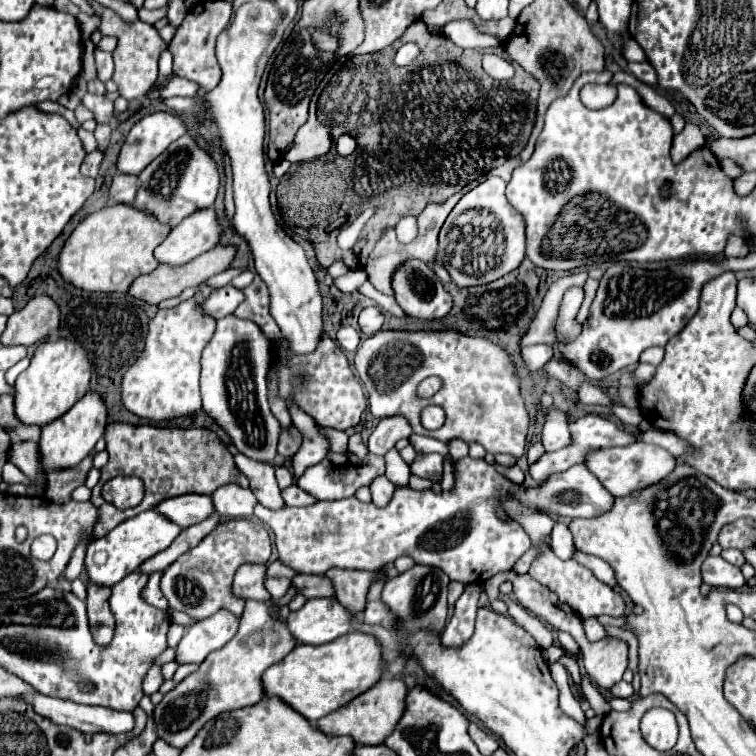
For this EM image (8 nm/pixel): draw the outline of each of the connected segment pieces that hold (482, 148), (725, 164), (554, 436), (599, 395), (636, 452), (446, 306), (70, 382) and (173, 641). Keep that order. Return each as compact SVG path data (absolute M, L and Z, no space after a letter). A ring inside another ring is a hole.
M414 22L406 30L406 34L398 38L390 48L378 54L352 56L330 78L318 100L318 120L326 124L330 132L338 132L338 136L342 136L344 120L336 120L336 116L346 116L346 134L356 138L358 148L346 158L340 158L336 148L332 148L326 156L302 164L292 164L292 172L288 172L276 188L278 206L286 224L300 226L300 236L314 244L320 266L328 268L334 260L342 258L348 264L358 264L362 268L366 260L364 246L374 244L376 234L380 232L380 216L386 216L388 210L390 224L396 224L402 214L418 216L426 208L426 204L444 202L446 198L468 186L472 180L482 178L484 174L488 174L488 170L504 164L510 156L516 156L524 150L536 118L540 84L516 62L512 62L516 74L510 80L498 82L490 78L482 68L484 52L486 50L458 48L450 38L444 38L444 34L428 34L422 22ZM410 40L418 42L422 54L412 64L398 68L394 64L396 48ZM366 208L376 208L376 212L362 230L360 242L352 248L354 252L346 254L338 248L336 236L340 228L352 224L356 216ZM328 226L334 226L334 230L326 232Z
M730 159L720 160L719 164L723 172L730 178L736 178L745 173L742 168L740 168Z
M544 392L540 396L540 408L548 410L548 416L544 420L544 426L542 426L542 444L548 452L552 450L560 450L564 446L568 446L568 442L572 442L572 434L568 430L568 414L558 410L554 406L554 400L548 392Z
M588 382L580 384L578 396L580 396L582 404L604 404L604 406L610 406L610 398L600 388L596 388L596 386L588 384Z
M632 442L632 446L616 446L608 450L592 450L586 462L588 470L606 486L612 496L626 496L638 488L650 486L662 480L674 470L674 458L668 450L646 442Z
M410 258L396 268L396 272L392 274L392 290L398 306L404 310L406 316L412 316L412 318L434 320L434 318L446 316L452 308L452 296L446 292L440 278L434 274L434 270L426 262L418 258Z
M56 338L42 342L30 360L30 366L16 380L16 394L14 394L16 416L24 424L38 424L38 426L56 420L88 392L90 378L92 378L92 362L82 344L78 344L72 338Z
M170 624L170 630L168 630L168 646L172 646L172 648L176 648L178 646L178 642L180 642L180 638L182 638L182 634L184 634L184 626L180 626L180 624Z

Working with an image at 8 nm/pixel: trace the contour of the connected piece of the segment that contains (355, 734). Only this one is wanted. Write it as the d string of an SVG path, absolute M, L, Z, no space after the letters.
M382 678L374 688L360 694L350 704L342 706L340 710L320 718L316 728L330 736L352 736L358 744L382 744L388 734L396 728L400 714L404 714L404 698L408 696L408 686L400 678Z

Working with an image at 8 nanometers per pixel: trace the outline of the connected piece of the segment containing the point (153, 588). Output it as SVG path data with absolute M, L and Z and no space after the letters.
M162 572L150 574L150 580L148 580L148 584L146 584L142 596L144 596L144 600L146 600L148 604L152 604L152 606L156 606L156 608L160 608L160 610L168 610L168 602L166 602L166 598L164 598L164 594L160 592L160 586L158 586L160 576L162 576Z

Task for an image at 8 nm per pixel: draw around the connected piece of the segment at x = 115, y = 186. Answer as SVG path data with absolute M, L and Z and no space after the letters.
M118 174L110 186L110 202L132 204L136 198L136 186L138 186L138 176L132 178L132 174Z

